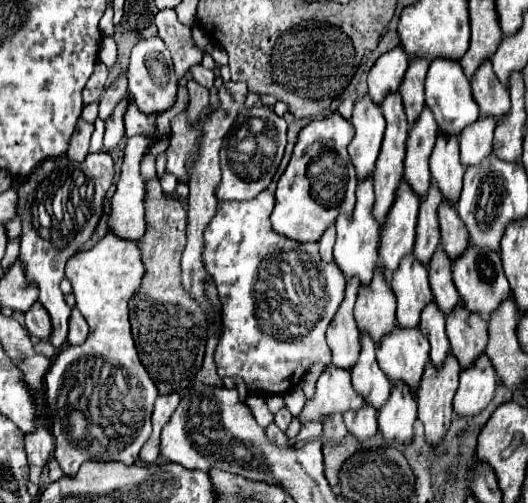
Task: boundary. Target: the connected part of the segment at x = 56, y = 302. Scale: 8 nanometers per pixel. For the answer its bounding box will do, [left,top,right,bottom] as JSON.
[17,152,113,348]

